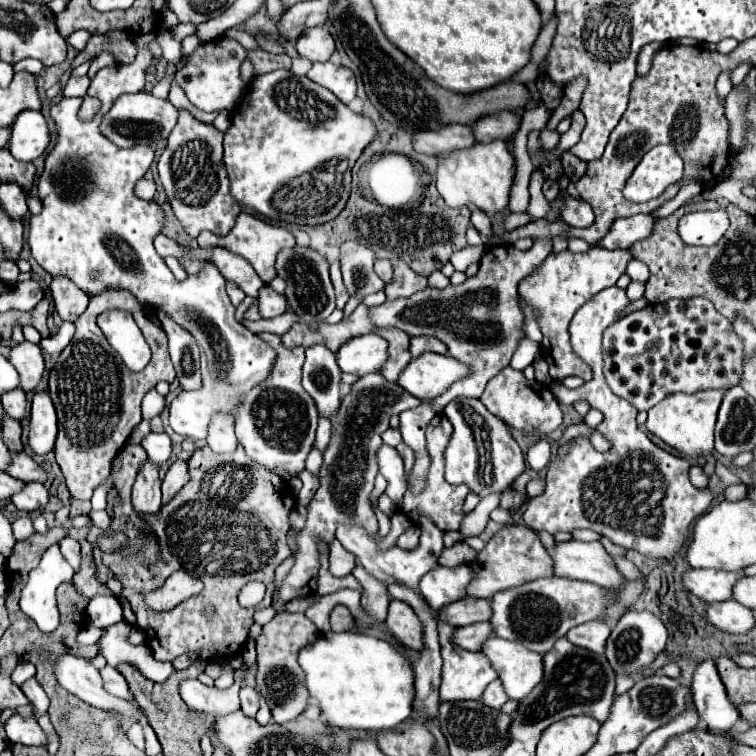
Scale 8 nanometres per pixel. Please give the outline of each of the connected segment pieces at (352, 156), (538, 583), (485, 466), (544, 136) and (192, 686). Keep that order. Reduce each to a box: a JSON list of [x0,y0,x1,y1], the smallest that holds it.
[[224,70,376,226],[490,576,608,654],[444,398,524,496],[540,128,560,150],[180,663,249,738]]

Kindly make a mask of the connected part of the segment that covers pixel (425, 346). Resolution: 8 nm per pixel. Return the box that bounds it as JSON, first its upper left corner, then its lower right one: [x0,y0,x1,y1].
[410,336,446,354]

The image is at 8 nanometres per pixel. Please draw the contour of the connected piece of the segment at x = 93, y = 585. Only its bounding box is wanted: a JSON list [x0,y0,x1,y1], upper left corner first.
[72,540,110,598]

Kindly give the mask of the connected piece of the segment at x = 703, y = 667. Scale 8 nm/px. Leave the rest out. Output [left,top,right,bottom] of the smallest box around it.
[692,658,740,732]

